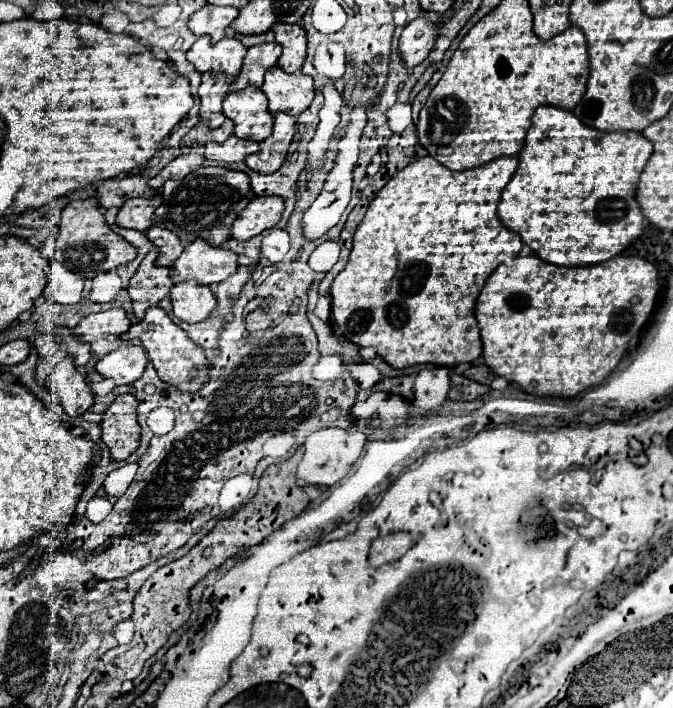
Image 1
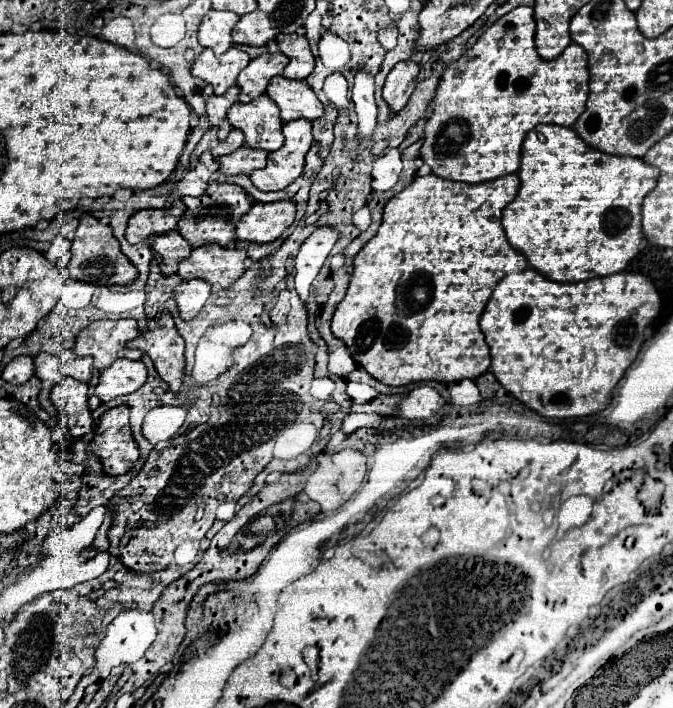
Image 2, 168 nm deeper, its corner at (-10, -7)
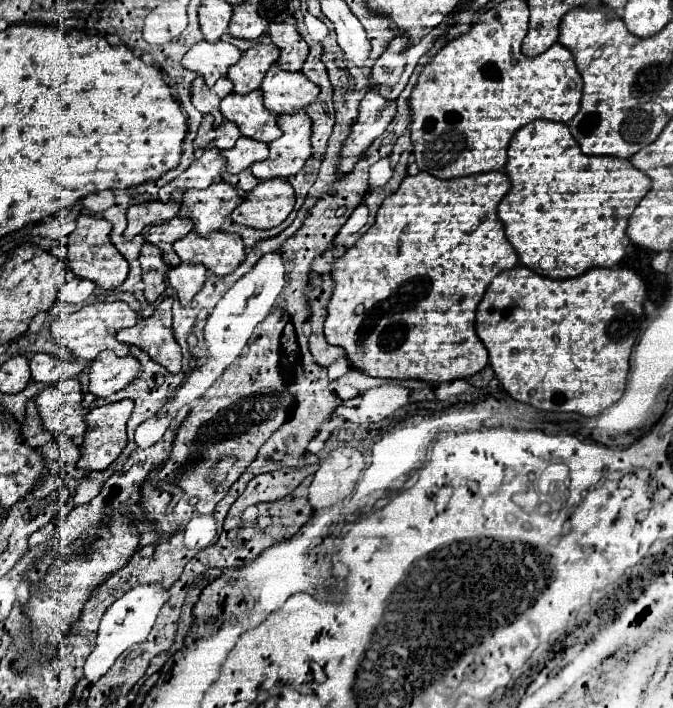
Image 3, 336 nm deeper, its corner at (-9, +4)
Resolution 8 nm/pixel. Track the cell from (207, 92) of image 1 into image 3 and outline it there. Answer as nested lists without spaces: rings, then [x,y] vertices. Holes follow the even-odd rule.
[[[195,77],[191,87],[191,101],[201,113],[211,113],[215,123],[223,123],[223,115],[219,111],[219,103],[223,97],[233,93],[233,83],[227,77],[221,77],[213,87],[207,87],[201,77]]]

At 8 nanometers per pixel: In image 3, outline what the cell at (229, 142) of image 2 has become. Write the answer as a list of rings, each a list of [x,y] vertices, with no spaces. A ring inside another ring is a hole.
[[[225,121],[223,125],[217,127],[217,139],[215,139],[215,145],[217,145],[219,149],[229,149],[229,147],[235,145],[235,141],[237,141],[239,137],[241,137],[239,127],[237,127],[235,123]]]

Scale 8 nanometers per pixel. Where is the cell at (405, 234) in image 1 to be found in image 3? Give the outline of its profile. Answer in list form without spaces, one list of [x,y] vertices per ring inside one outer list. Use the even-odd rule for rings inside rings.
[[[421,171],[407,175],[399,189],[383,201],[375,225],[331,269],[335,289],[327,303],[325,339],[345,349],[353,369],[369,377],[421,379],[437,385],[467,379],[487,365],[487,349],[475,333],[475,309],[493,277],[519,263],[497,221],[497,205],[507,191],[509,177],[501,171],[453,181],[441,181]]]

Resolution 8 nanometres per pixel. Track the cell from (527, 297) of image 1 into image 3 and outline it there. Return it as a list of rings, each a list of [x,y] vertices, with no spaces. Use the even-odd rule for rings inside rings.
[[[517,265],[499,273],[487,287],[475,319],[475,331],[489,351],[489,363],[503,389],[517,401],[543,411],[571,411],[597,417],[625,393],[629,355],[641,333],[647,289],[641,277],[623,267],[589,269],[573,279],[545,279]]]

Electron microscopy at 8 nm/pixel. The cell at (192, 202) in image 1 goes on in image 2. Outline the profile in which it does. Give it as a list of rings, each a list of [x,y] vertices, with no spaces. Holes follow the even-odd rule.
[[[212,182],[206,192],[198,198],[186,196],[182,198],[184,202],[184,214],[178,220],[176,230],[192,244],[192,248],[216,242],[220,246],[230,246],[236,240],[236,224],[238,220],[246,214],[246,210],[250,210],[252,200],[248,196],[248,192],[242,186],[236,184],[220,184],[220,182]]]

